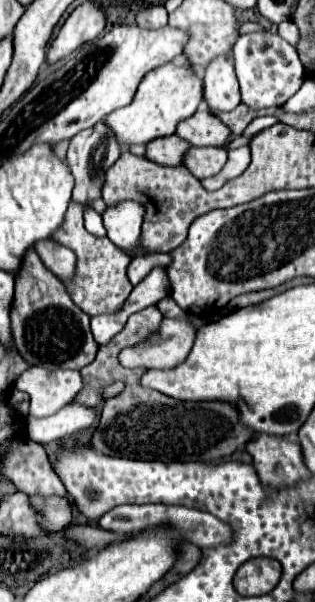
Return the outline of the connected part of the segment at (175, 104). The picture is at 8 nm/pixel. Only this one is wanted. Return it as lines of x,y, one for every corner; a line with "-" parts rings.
166,63
164,67
156,67
152,75
146,75
140,81
134,101
126,107
112,111
112,115
108,115
104,123
116,133
116,139
122,149
134,143
146,145
156,137
172,135
176,131
178,121
188,119
198,109
198,105
202,103
202,95
204,95
204,81
192,71
192,67

